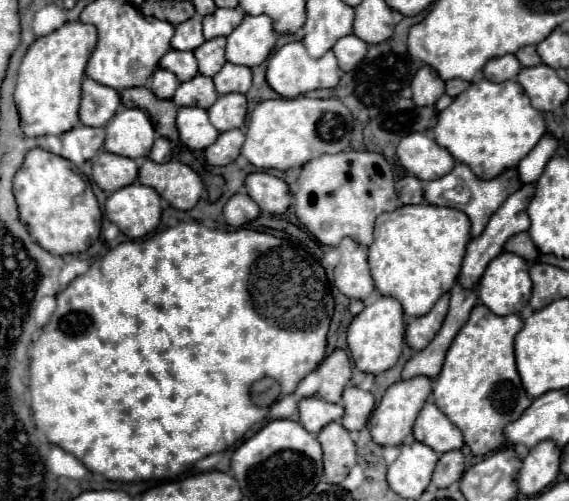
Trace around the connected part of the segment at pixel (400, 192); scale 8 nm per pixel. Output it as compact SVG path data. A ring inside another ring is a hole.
M407 175L395 183L395 189L397 189L397 197L403 205L423 203L423 181L421 179Z

